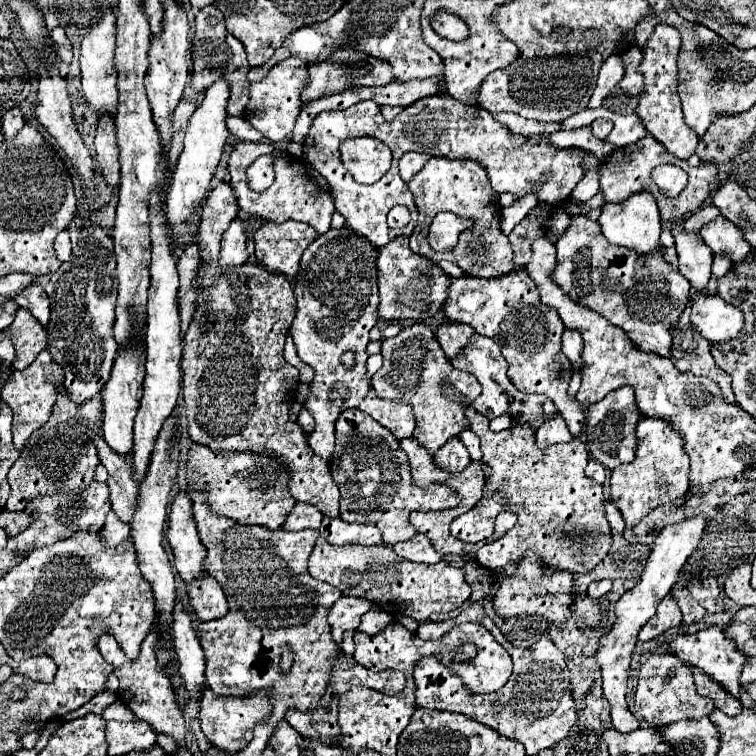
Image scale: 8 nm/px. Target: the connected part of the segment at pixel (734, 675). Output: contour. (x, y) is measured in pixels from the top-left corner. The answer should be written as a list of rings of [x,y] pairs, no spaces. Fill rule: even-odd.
[[[710,626],[696,634],[678,636],[676,640],[670,642],[668,652],[678,656],[678,660],[682,660],[684,664],[702,670],[706,676],[710,676],[714,682],[718,682],[722,688],[726,688],[734,698],[740,698],[740,672],[742,672],[746,656],[742,652],[738,652],[730,640],[726,640],[722,628]]]

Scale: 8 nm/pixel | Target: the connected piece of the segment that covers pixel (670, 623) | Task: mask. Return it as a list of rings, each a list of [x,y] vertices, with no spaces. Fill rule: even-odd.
[[[668,594],[660,602],[660,606],[658,606],[658,610],[654,614],[654,620],[650,620],[648,624],[644,624],[644,628],[640,630],[638,638],[642,642],[646,642],[646,640],[656,638],[658,634],[664,634],[666,630],[670,630],[674,626],[680,626],[680,624],[682,624],[682,612],[680,612],[676,600],[672,598],[672,594]]]

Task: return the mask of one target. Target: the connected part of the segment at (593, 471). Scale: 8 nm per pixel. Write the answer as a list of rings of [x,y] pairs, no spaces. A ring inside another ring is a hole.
[[[590,460],[588,466],[586,466],[586,476],[592,478],[592,480],[596,480],[598,484],[604,484],[604,480],[606,480],[606,470],[604,470],[604,466],[598,464],[596,460]]]

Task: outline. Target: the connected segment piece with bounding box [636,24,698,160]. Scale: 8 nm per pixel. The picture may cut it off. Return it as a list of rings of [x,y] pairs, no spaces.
[[[660,24],[660,26],[656,26],[654,34],[648,38],[642,52],[644,52],[644,60],[640,64],[640,72],[644,74],[646,86],[644,86],[644,92],[640,96],[640,104],[638,104],[636,112],[640,114],[642,122],[646,124],[646,130],[660,144],[664,144],[664,148],[670,154],[674,154],[676,158],[688,160],[696,150],[698,136],[694,136],[694,130],[684,122],[680,98],[678,98],[678,92],[676,92],[676,84],[678,84],[676,58],[678,58],[678,52],[680,52],[680,34],[674,32],[672,26]]]

